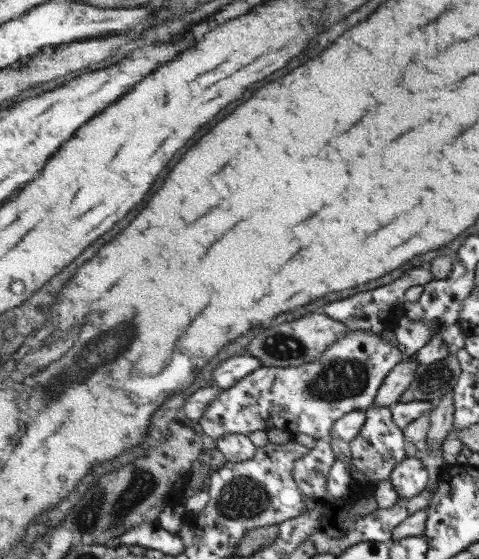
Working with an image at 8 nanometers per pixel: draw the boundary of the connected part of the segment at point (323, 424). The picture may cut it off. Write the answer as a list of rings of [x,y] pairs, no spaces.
[[[349,331],[346,337],[340,338],[330,346],[330,350],[322,354],[320,360],[306,363],[298,367],[262,367],[256,368],[250,375],[244,377],[230,389],[212,401],[204,410],[199,425],[204,433],[211,438],[219,440],[226,434],[254,433],[254,431],[267,432],[273,428],[284,428],[292,434],[302,432],[317,440],[329,439],[334,429],[334,423],[345,417],[346,414],[356,410],[368,410],[376,402],[378,393],[383,387],[385,379],[390,372],[402,362],[405,353],[402,352],[396,339],[389,333],[383,335],[372,331]]]

